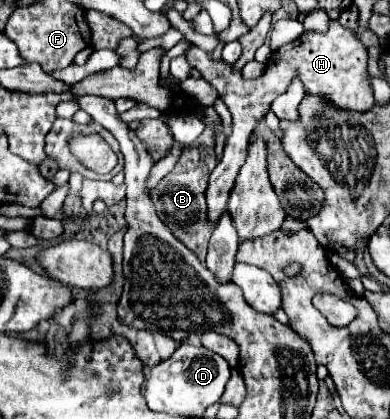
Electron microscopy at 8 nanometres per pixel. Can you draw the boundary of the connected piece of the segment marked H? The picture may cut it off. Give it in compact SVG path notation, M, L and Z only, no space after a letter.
M332 21L332 27L326 33L316 33L316 31L304 31L296 41L280 47L278 51L272 53L270 63L266 65L266 71L258 79L244 81L240 71L232 71L230 65L224 61L212 61L208 53L200 51L198 47L190 47L186 51L188 61L202 73L204 79L208 79L220 93L220 99L226 103L226 107L232 113L232 133L226 139L226 147L222 153L220 163L214 167L208 179L208 189L206 189L206 203L208 203L208 223L216 223L220 217L220 211L224 211L226 201L228 201L228 191L232 189L232 183L238 175L238 169L244 163L246 147L248 147L248 135L256 129L256 123L266 115L270 109L272 101L286 91L290 79L298 75L304 83L306 93L310 95L324 95L332 103L344 109L356 109L356 111L366 111L368 107L374 105L374 95L372 89L366 81L368 71L368 49L362 45L358 35L352 29L342 27L338 21Z

